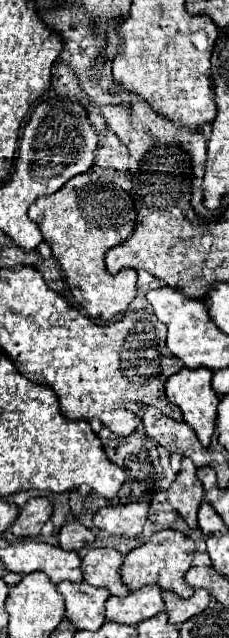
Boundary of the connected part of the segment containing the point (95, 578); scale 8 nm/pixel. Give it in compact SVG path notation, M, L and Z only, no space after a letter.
M104 548L104 550L88 550L88 554L82 558L80 568L88 584L106 588L114 596L126 596L130 590L122 582L120 566L122 554L116 552L114 548Z

